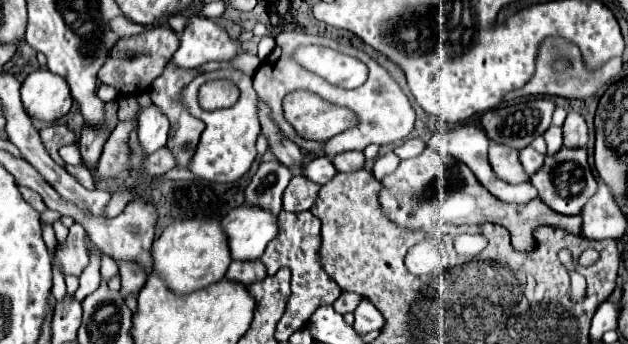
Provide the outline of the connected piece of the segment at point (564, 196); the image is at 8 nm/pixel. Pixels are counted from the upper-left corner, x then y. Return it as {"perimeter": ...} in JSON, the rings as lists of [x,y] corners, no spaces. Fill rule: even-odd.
{"perimeter":[[[563,146],[559,152],[545,156],[543,166],[529,180],[539,190],[539,198],[559,214],[579,214],[583,202],[587,202],[587,198],[591,198],[591,194],[595,194],[597,190],[597,180],[591,174],[585,146],[581,148]]]}

